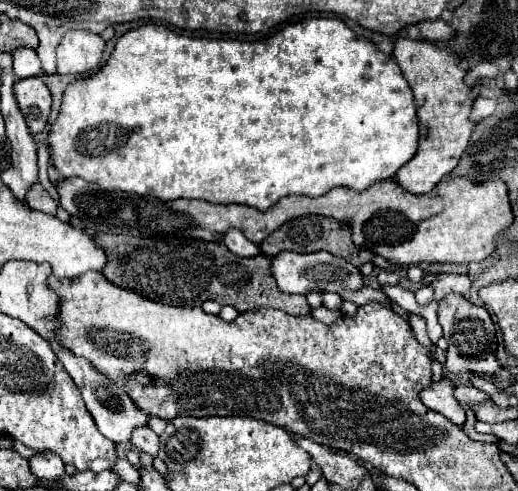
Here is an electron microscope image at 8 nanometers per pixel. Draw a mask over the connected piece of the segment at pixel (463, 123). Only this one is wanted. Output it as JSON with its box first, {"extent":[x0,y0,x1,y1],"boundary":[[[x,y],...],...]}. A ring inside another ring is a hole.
{"extent":[393,39,475,193],"boundary":[[[397,39],[393,57],[397,59],[415,93],[419,125],[427,127],[427,135],[419,141],[417,155],[405,163],[401,171],[397,171],[395,181],[399,181],[405,191],[429,193],[457,167],[463,151],[467,149],[469,137],[475,129],[475,123],[471,121],[471,109],[475,101],[473,87],[465,83],[467,69],[459,65],[461,59],[453,51],[441,49],[427,39]]]}

